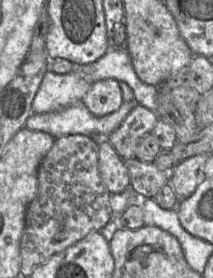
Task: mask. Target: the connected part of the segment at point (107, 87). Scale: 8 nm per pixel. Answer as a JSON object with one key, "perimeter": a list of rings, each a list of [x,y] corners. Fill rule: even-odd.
{"perimeter":[[[107,78],[95,82],[83,96],[82,102],[95,116],[118,110],[123,103],[119,81]]]}

